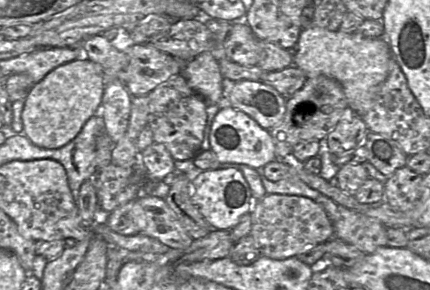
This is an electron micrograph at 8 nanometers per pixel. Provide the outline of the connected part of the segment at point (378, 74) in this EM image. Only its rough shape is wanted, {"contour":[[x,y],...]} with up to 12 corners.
{"contour":[[301,30],[293,65],[339,82],[361,117],[392,58],[385,37]]}

